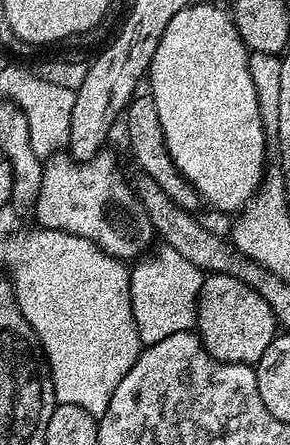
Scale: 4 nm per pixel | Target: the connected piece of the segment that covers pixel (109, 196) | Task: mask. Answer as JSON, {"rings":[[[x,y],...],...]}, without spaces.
{"rings":[[[101,150],[92,159],[80,162],[74,160],[69,154],[51,155],[42,166],[42,181],[38,198],[32,205],[33,212],[41,227],[88,238],[107,254],[123,262],[134,262],[145,257],[151,251],[150,243],[156,240],[154,226],[144,210],[142,201],[138,199],[138,193],[134,191],[131,181],[129,179],[126,181],[117,158],[108,150]]]}

